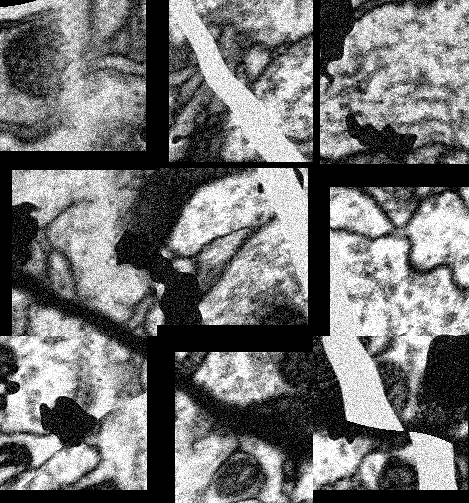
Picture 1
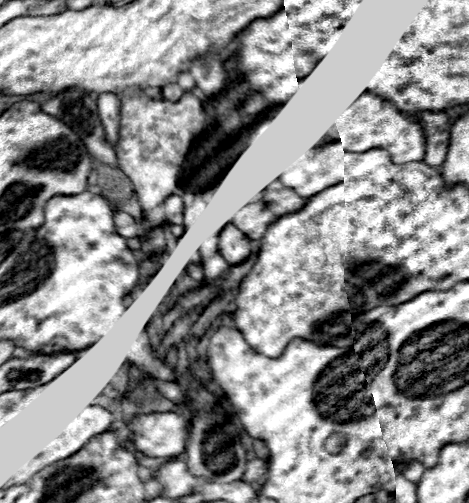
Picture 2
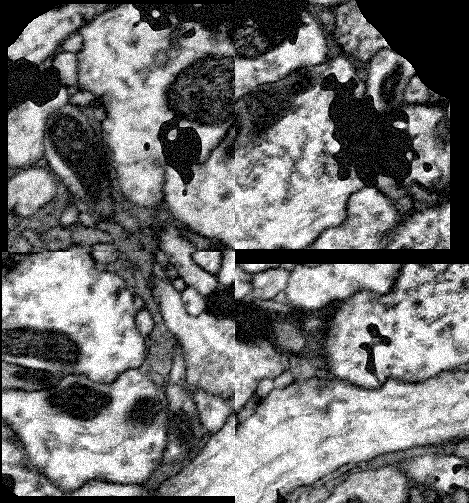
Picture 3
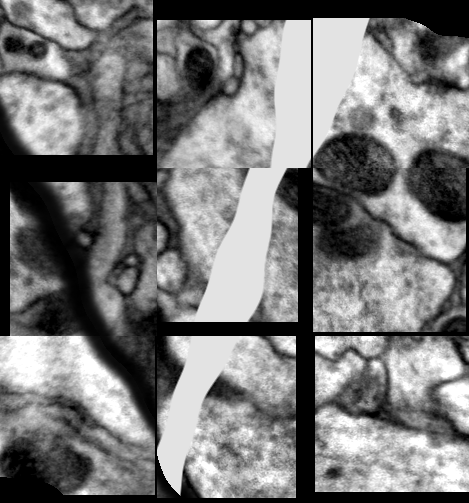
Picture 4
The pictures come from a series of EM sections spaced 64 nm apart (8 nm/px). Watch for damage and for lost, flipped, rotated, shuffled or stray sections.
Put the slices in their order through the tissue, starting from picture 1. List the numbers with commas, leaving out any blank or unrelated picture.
1, 4, 2, 3

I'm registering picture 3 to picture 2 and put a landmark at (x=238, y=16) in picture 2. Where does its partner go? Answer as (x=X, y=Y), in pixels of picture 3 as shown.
(x=366, y=399)

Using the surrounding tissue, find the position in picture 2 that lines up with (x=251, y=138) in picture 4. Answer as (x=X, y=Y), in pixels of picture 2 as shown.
(x=285, y=400)

